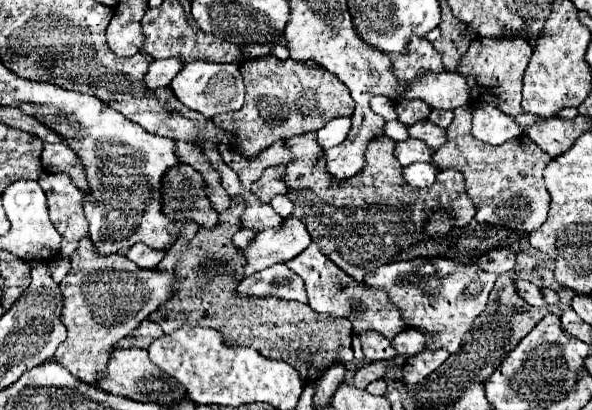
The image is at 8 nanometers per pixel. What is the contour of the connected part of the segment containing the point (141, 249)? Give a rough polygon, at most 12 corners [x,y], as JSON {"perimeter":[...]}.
{"perimeter":[[141,244],[131,246],[127,258],[145,270],[155,268],[165,254]]}

